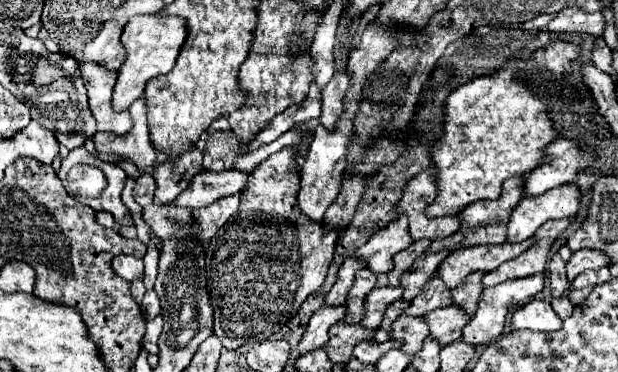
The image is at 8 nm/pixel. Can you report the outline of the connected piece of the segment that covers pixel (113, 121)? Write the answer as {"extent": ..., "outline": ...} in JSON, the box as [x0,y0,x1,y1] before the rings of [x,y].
{"extent":[79,62,133,134],"outline":[[[95,62],[79,64],[79,70],[89,94],[91,112],[97,120],[97,130],[115,134],[129,132],[129,128],[133,126],[129,112],[115,112],[111,106],[111,94],[117,82],[117,70],[107,70],[105,66],[99,66]]]}

